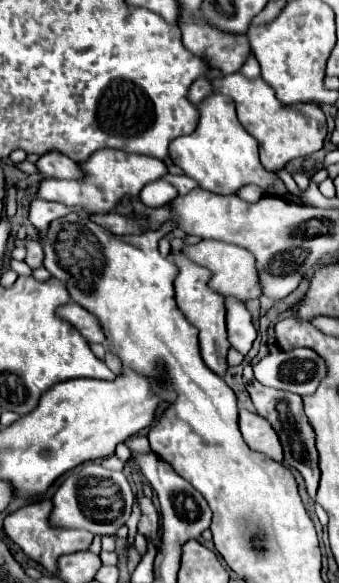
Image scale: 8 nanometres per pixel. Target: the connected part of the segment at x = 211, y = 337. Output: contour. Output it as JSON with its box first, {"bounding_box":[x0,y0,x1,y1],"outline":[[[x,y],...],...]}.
{"bounding_box":[173,253,229,375],"outline":[[[179,253],[173,255],[177,267],[179,267],[179,275],[175,279],[175,299],[177,299],[177,307],[181,309],[181,313],[185,315],[185,319],[199,329],[199,345],[201,345],[201,357],[205,361],[205,365],[217,373],[217,375],[225,375],[227,371],[227,351],[229,351],[229,341],[227,341],[227,325],[225,325],[225,305],[223,305],[223,297],[213,293],[207,287],[207,279],[209,279],[209,271],[193,265],[189,259],[185,259]]]}

